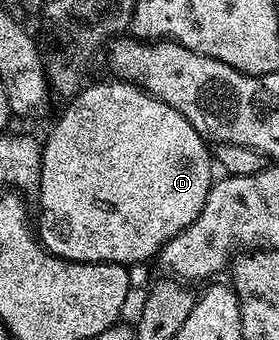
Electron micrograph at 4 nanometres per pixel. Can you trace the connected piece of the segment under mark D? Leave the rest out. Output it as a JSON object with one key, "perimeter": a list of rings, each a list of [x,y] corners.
{"perimeter":[[[115,77],[109,78],[109,83],[92,83],[77,91],[76,95],[67,104],[68,107],[60,115],[60,120],[52,127],[52,132],[42,143],[40,153],[40,231],[38,227],[38,239],[45,251],[56,255],[59,259],[69,259],[75,263],[123,263],[133,265],[143,259],[159,256],[163,247],[182,233],[187,226],[195,221],[206,204],[208,191],[214,182],[214,155],[204,136],[200,135],[178,113],[178,109],[170,109],[162,100],[155,99],[153,95],[143,91],[141,87],[135,87],[133,83],[125,83],[124,80]]]}

